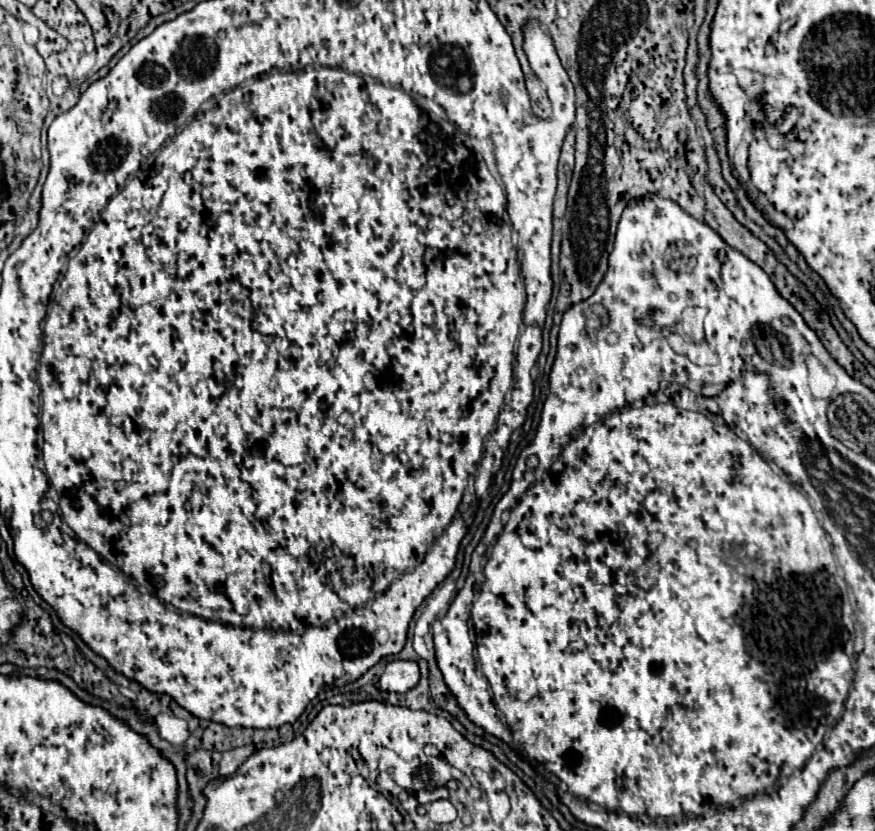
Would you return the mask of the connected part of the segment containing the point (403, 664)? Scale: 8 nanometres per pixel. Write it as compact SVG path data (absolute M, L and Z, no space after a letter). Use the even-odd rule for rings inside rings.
M392 660L384 666L384 672L376 680L376 688L380 692L396 692L404 694L412 690L420 680L418 664L412 660Z

